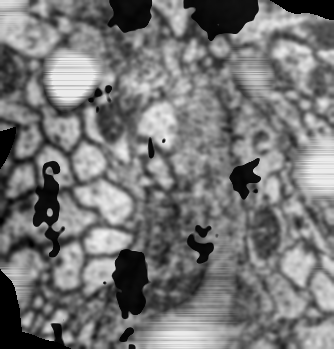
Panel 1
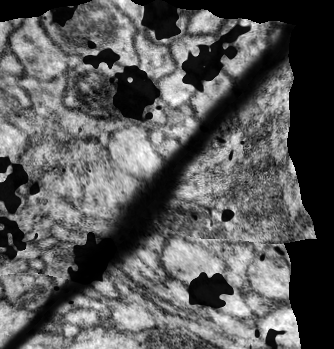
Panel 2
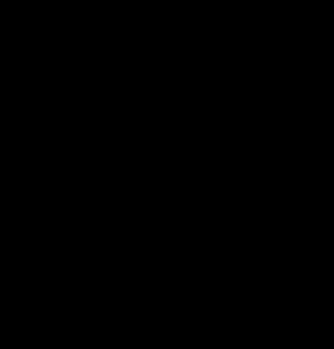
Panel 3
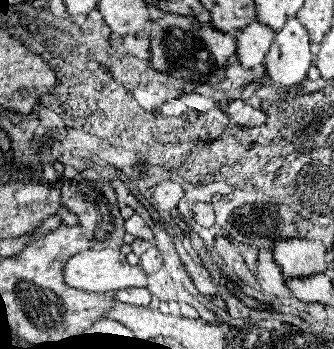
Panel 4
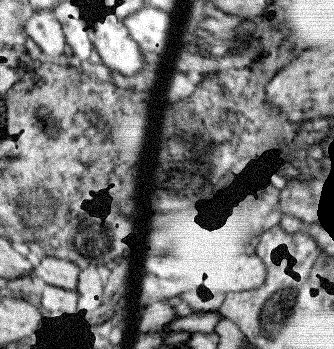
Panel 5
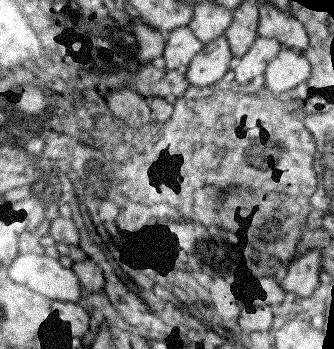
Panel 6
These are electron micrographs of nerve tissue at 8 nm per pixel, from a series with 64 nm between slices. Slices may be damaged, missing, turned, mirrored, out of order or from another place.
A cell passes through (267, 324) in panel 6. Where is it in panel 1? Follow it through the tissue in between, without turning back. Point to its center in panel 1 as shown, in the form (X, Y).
(328, 297)

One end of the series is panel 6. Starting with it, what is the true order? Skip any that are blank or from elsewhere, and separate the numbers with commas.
6, 5, 4, 2, 1

